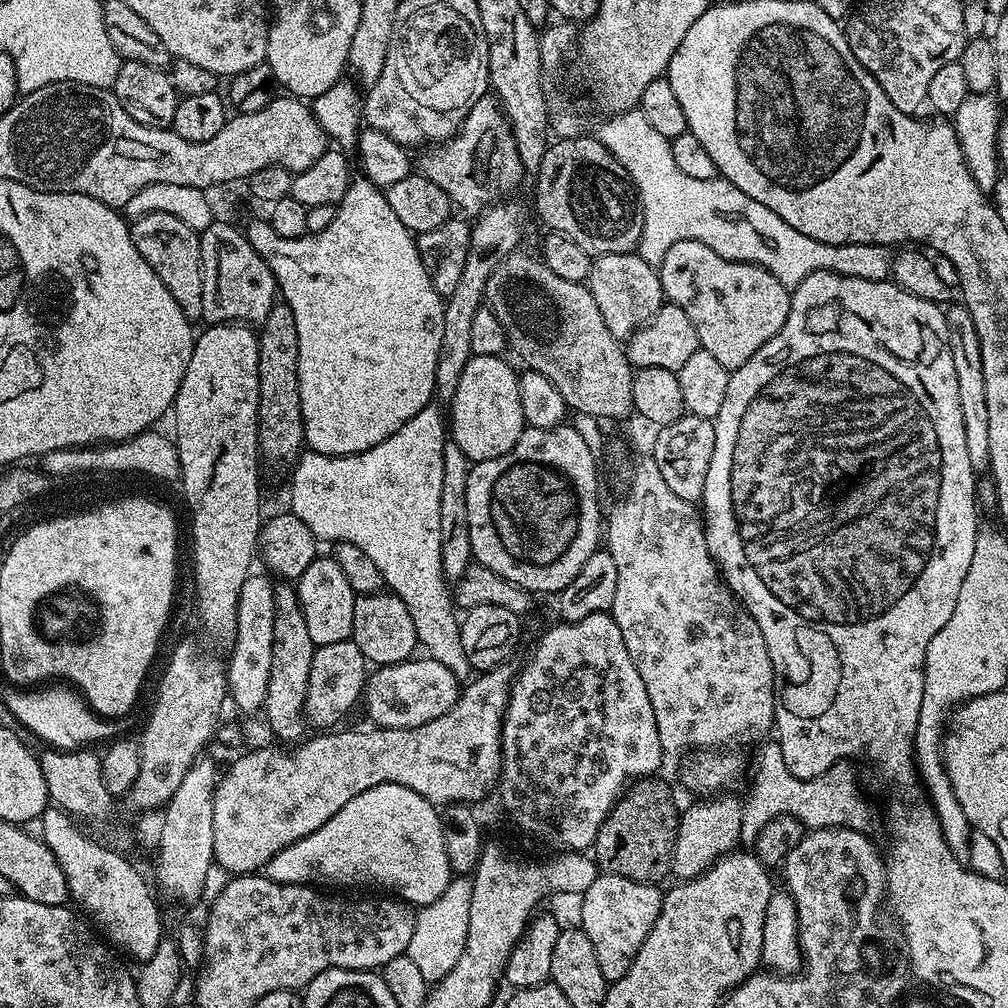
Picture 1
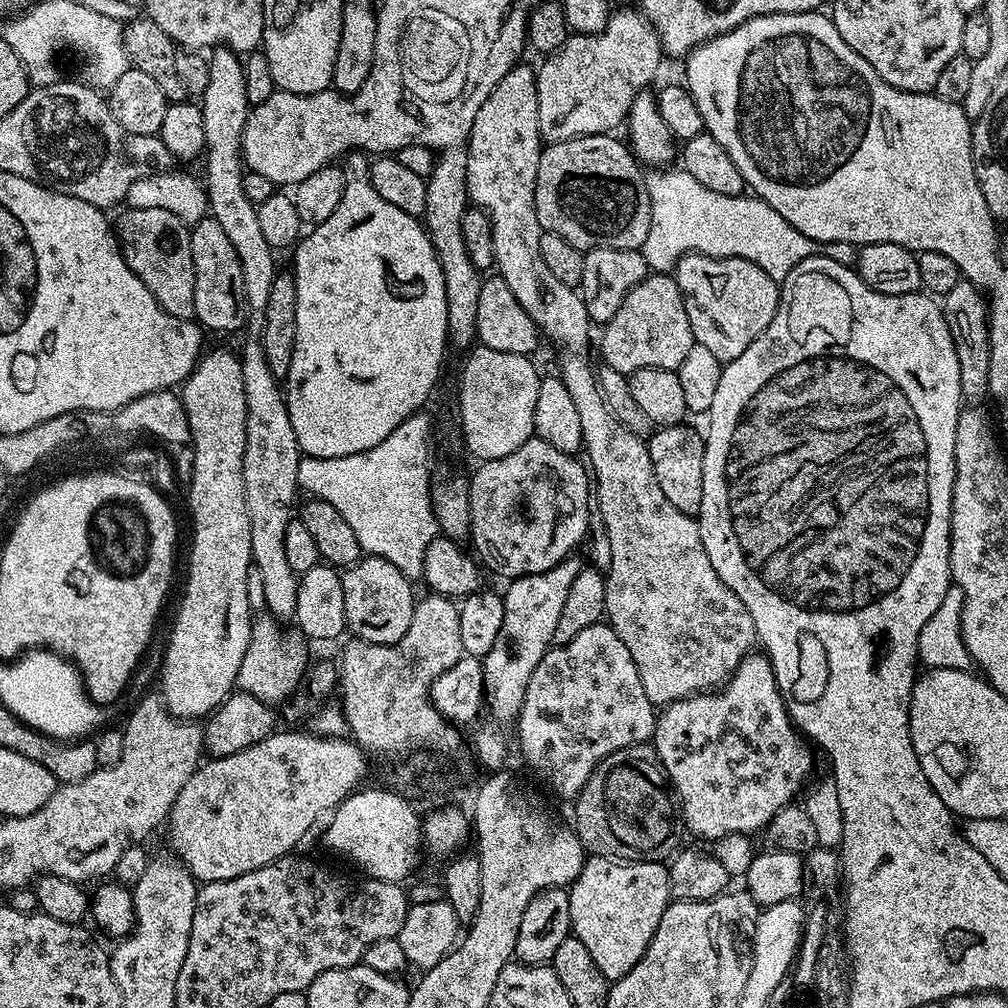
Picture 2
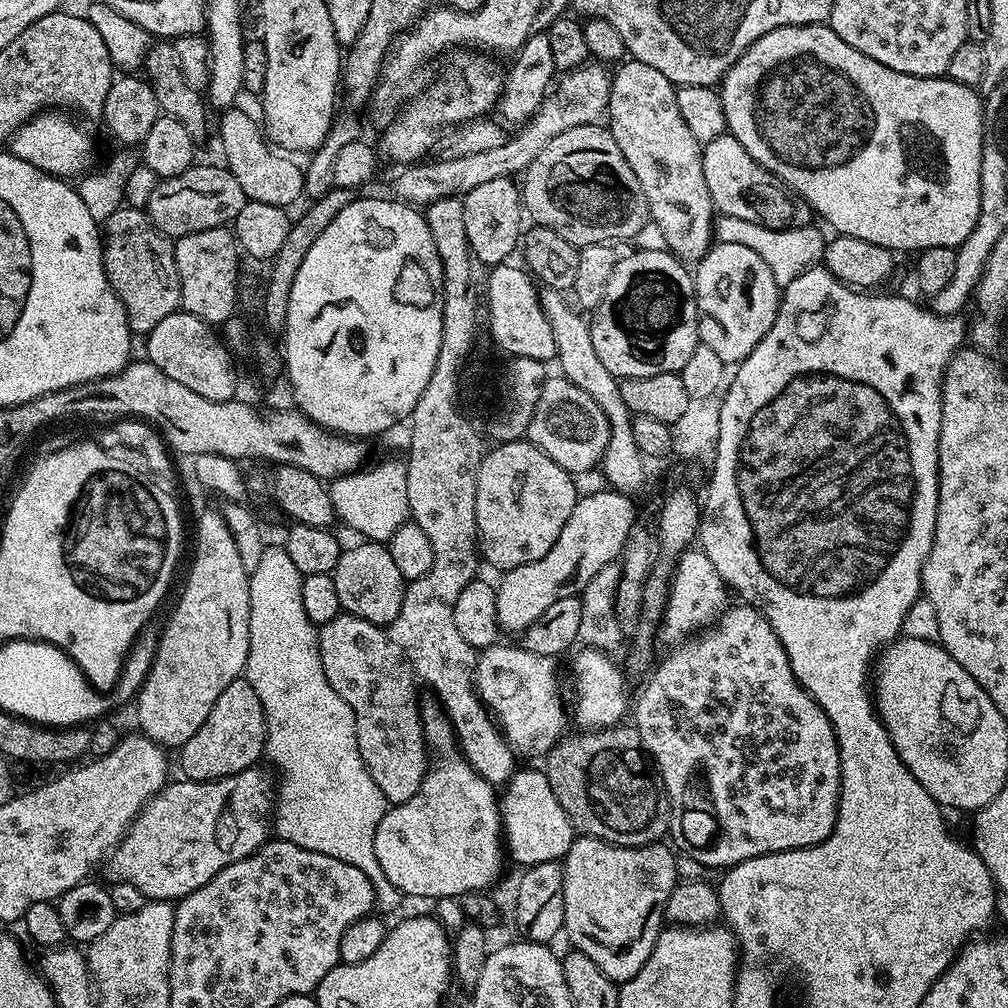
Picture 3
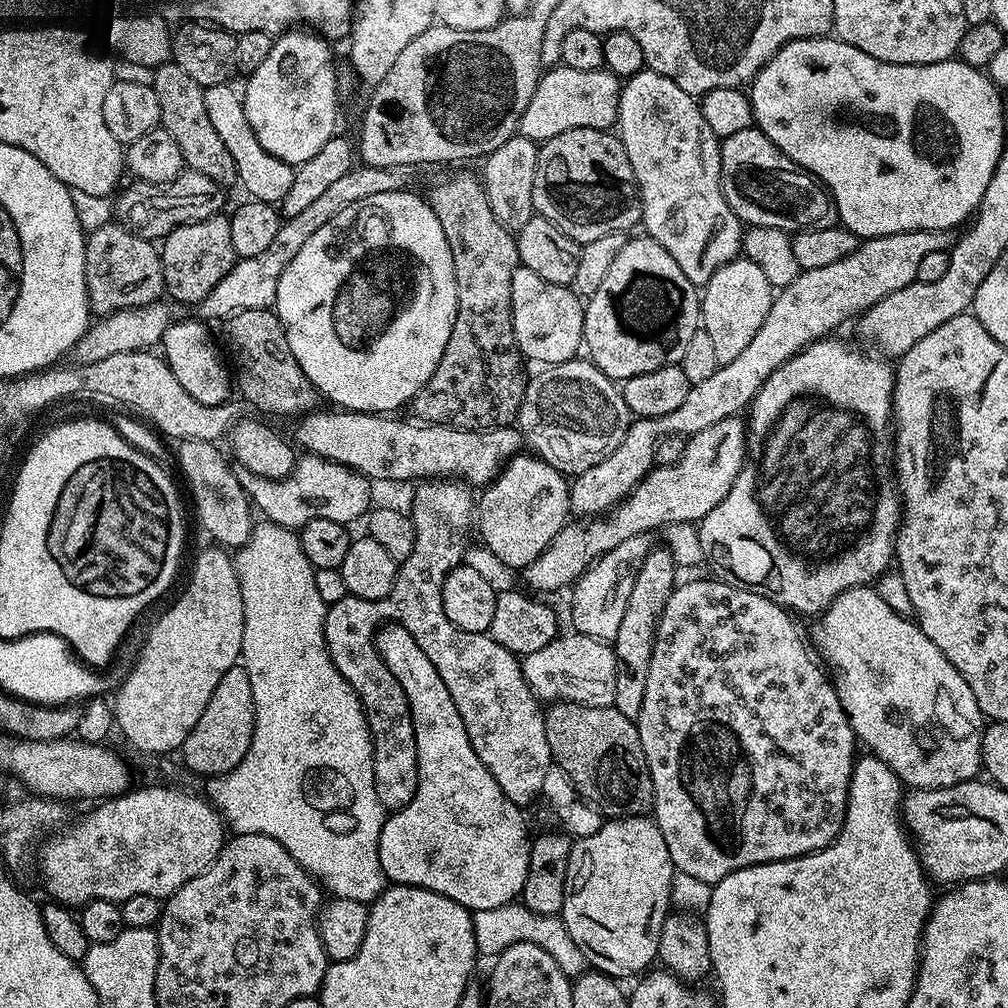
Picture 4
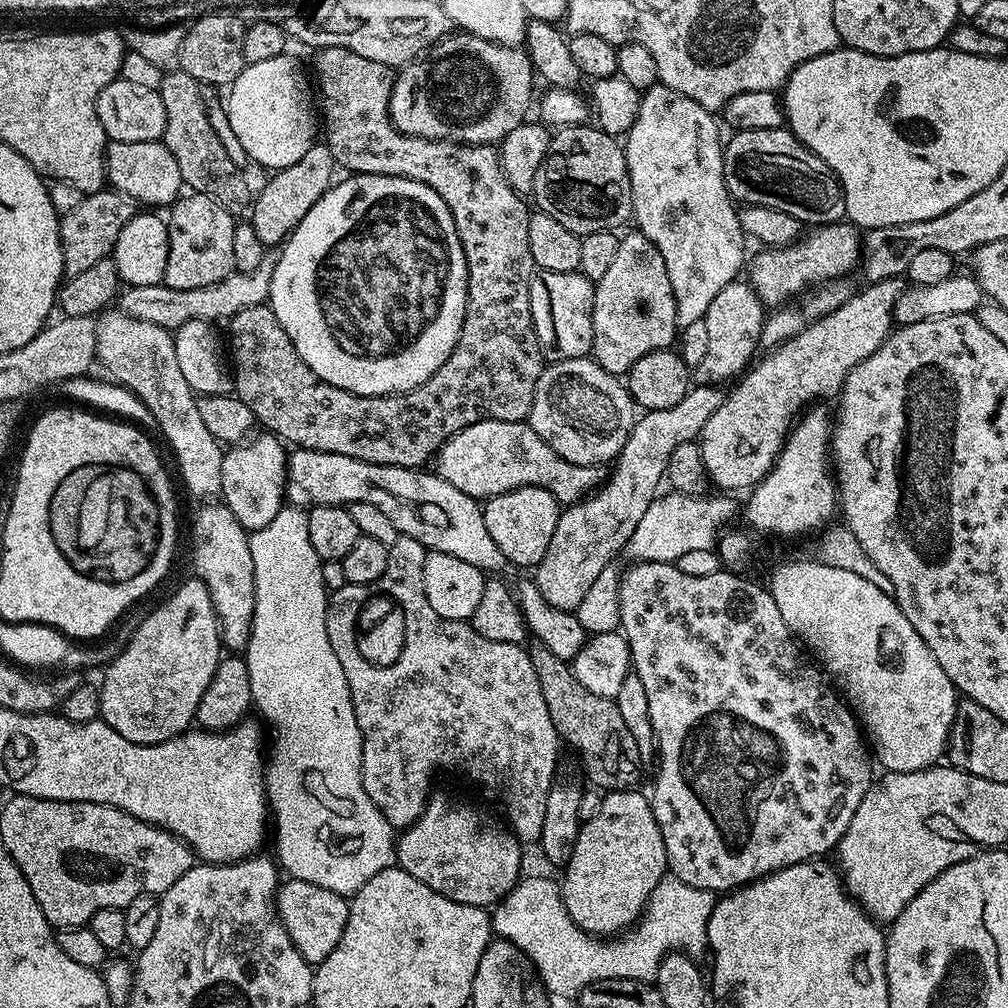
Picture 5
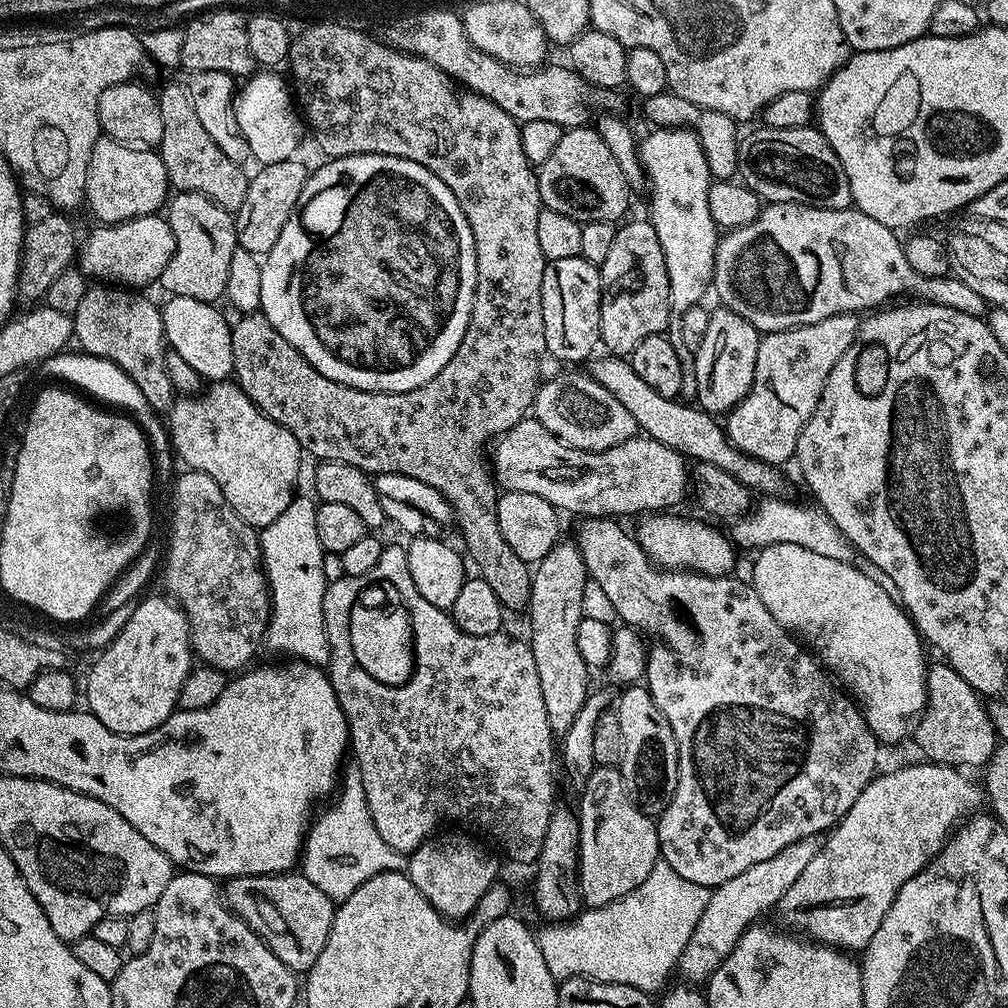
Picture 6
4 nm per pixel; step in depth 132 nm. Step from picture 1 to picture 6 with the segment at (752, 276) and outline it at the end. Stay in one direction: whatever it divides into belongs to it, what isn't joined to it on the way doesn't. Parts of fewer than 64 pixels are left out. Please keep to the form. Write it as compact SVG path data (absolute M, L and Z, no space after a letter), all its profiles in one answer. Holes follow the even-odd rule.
M723 306L717 307L717 312L713 311L708 318L708 325L706 326L706 338L702 338L702 346L698 346L696 353L696 398L695 403L704 412L713 414L727 414L733 408L738 406L738 402L742 402L742 398L746 398L746 394L752 391L752 383L754 382L754 366L758 362L758 346L760 345L761 332L753 326L750 322L746 322L746 318L742 318L742 314L734 314L734 310L725 308Z

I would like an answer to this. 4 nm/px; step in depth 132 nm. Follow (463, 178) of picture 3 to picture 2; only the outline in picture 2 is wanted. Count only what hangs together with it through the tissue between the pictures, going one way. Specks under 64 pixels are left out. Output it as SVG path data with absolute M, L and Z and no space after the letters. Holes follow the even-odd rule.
M613 11L606 30L598 34L569 35L566 43L557 52L551 53L541 68L535 69L541 141L557 144L576 136L603 136L627 121L634 98L649 87L648 83L655 78L656 71L660 68L660 56L662 57L658 34L639 11L631 11Z

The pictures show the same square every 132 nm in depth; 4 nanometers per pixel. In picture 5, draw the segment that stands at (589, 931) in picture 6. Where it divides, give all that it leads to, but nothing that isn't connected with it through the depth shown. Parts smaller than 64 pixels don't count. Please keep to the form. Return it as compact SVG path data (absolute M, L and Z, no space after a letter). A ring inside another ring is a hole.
M666 874L658 886L654 886L654 894L650 894L648 904L635 925L615 938L592 936L578 927L566 910L562 888L557 881L555 884L548 876L527 876L517 880L507 896L491 909L492 930L499 939L516 944L518 950L524 952L540 983L544 985L544 991L553 997L579 997L583 988L603 980L652 982L658 974L658 966L671 952L684 952L693 958L700 958L708 948L708 923L718 899L717 893L690 886L671 874Z

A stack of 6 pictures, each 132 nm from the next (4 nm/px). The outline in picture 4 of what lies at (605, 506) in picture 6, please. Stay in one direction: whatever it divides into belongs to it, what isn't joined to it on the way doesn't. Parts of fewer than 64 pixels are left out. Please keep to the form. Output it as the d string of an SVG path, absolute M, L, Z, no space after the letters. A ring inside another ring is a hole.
M317 410L299 417L295 421L295 443L301 449L304 447L305 453L352 468L372 482L455 478L469 486L487 486L522 448L522 437L516 426L465 430L411 419L392 420L396 418L374 412L328 411L332 412Z

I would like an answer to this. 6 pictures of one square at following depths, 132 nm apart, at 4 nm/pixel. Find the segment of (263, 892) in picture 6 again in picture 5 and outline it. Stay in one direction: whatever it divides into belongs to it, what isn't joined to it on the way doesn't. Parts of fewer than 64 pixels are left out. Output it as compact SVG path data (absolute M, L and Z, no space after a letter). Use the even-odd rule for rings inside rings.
M285 879L276 890L276 913L290 934L294 946L313 966L322 961L338 946L338 938L342 938L342 930L346 930L349 901L345 897L334 894L334 890L322 890L322 886L314 886L314 882Z

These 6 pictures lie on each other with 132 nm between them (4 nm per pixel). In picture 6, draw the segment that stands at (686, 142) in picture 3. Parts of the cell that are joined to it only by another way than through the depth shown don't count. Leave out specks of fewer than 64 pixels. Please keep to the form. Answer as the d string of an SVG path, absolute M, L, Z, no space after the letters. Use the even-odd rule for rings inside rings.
M656 128L638 145L646 184L649 189L652 187L650 219L666 258L671 308L668 337L682 362L680 396L692 402L696 398L696 353L682 341L681 315L697 307L711 287L713 262L721 238L714 218L710 216L708 191L714 177L706 162L706 154L690 128Z

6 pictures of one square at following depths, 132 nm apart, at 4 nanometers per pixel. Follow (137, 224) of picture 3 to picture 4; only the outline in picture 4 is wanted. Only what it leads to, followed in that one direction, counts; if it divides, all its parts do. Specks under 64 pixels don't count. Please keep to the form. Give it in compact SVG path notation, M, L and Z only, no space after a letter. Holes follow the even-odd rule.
M119 222L87 233L84 242L86 286L93 313L107 314L155 304L165 295L160 248Z

